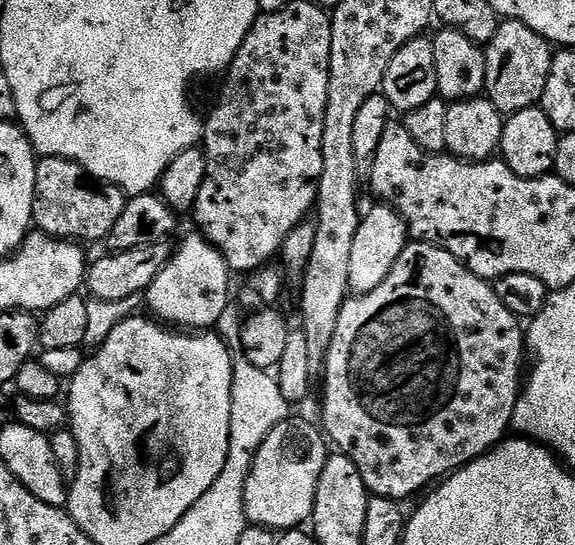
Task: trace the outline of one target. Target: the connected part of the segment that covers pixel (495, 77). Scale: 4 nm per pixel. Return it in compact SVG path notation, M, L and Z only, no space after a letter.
M515 19L499 22L496 33L485 44L486 52L486 90L485 98L496 105L503 116L514 115L520 109L537 107L541 104L544 85L552 69L554 51L543 35L528 29Z

